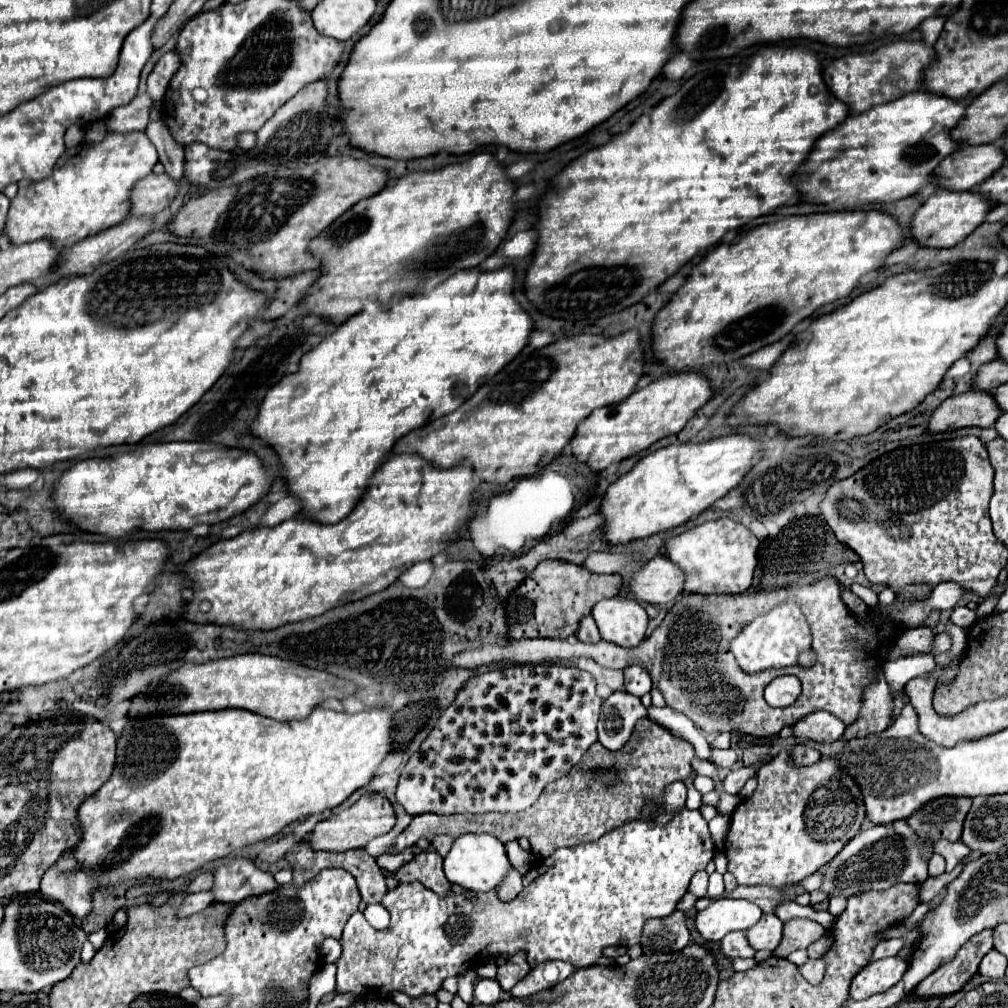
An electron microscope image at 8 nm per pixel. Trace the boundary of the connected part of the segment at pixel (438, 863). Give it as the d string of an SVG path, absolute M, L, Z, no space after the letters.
M421 851L415 855L415 859L407 865L403 865L399 871L395 871L395 879L399 883L411 883L419 881L427 889L435 891L437 895L449 895L451 883L443 875L443 857L435 851Z

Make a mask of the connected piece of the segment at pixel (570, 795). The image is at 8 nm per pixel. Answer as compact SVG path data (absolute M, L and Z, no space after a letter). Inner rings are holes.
M641 719L623 749L611 753L601 743L593 743L583 755L581 763L569 771L563 779L549 783L543 795L521 813L483 813L483 815L435 815L423 813L413 817L411 825L393 841L391 853L415 845L421 837L433 841L437 835L459 837L463 833L489 833L501 843L513 839L529 839L531 851L537 857L549 857L561 847L575 847L587 841L595 841L607 831L633 821L643 809L643 801L663 793L665 785L683 781L691 769L691 757L695 755L691 743L675 739L665 727L651 719ZM593 761L593 769L589 763Z

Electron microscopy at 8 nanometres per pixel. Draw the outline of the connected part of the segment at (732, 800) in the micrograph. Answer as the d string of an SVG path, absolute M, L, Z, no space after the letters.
M723 795L721 801L719 801L717 811L719 811L719 813L733 813L739 803L741 803L741 799L739 799L737 795Z

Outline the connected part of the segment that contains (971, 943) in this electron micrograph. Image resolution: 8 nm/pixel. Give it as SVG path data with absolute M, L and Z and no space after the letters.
M985 929L977 933L977 937L971 937L951 963L939 967L935 973L923 979L913 993L923 999L957 993L977 973L979 963L989 949L993 949L993 931Z

